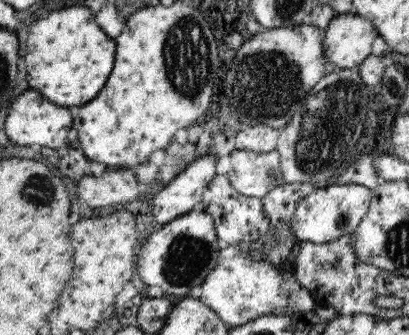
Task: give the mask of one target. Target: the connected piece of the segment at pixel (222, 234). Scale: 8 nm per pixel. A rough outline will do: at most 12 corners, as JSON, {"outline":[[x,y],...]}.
{"outline":[[215,175],[202,194],[218,246],[245,245],[269,230],[261,200]]}

